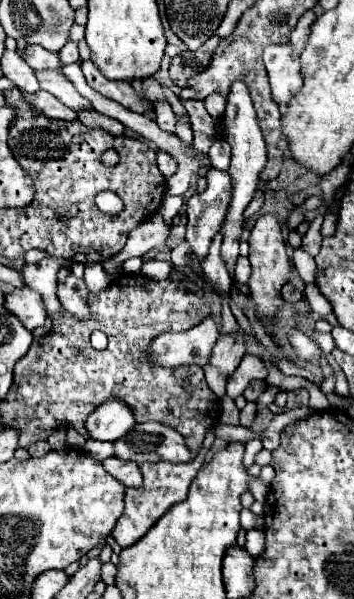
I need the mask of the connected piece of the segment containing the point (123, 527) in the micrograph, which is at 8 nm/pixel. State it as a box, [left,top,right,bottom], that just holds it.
[113,459,197,547]

